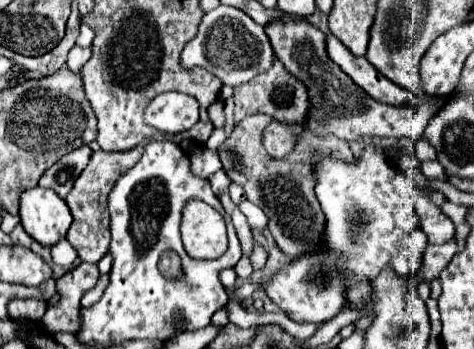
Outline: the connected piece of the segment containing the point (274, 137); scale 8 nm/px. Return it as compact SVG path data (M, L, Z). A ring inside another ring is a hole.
M284 18L274 24L268 24L266 34L270 38L270 44L274 48L276 58L284 64L286 72L290 72L296 80L300 80L308 90L308 102L310 110L304 118L304 122L296 124L298 128L292 128L284 122L272 122L264 128L262 142L266 152L272 158L284 158L288 156L294 146L298 144L298 138L302 132L310 132L314 136L328 136L334 134L336 138L344 142L360 142L364 138L410 138L414 142L420 140L430 116L440 106L442 98L438 102L420 102L418 108L410 106L388 106L380 104L374 98L370 98L362 88L358 88L350 76L346 76L336 62L330 60L326 52L326 34L320 32L316 26L302 18Z

